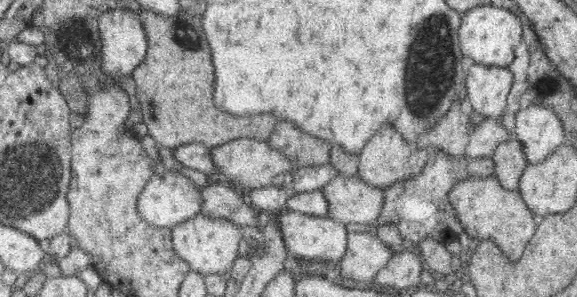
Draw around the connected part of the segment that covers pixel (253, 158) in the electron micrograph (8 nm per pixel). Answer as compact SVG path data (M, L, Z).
M240 137L238 139L228 141L222 145L209 149L211 157L219 171L217 179L224 181L226 184L245 192L248 190L264 188L272 184L273 178L285 174L296 173L297 165L292 163L287 155L283 155L281 151L275 147L271 147L266 141L259 141L248 137Z

